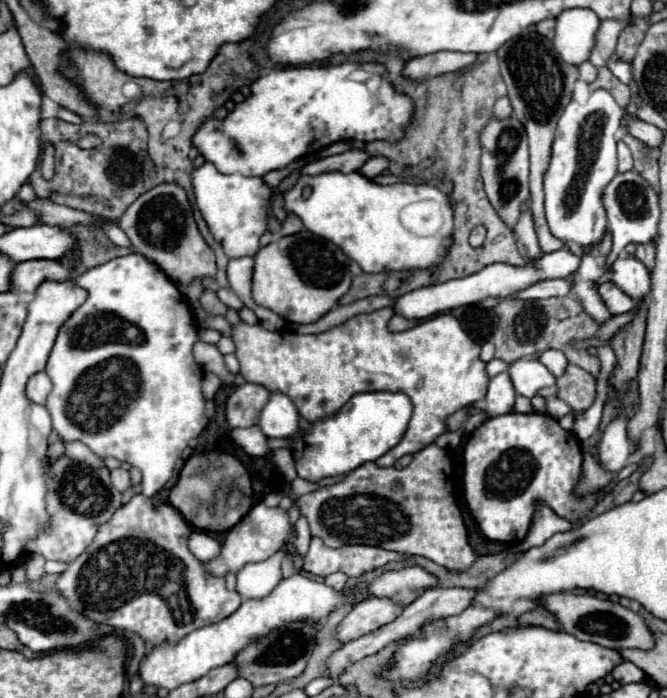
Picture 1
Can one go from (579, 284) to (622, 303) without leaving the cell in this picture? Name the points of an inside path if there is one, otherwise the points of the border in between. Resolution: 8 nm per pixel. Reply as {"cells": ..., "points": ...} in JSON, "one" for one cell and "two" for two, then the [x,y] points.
{"cells":"two","points":[[597,286],[598,293],[601,297],[601,302],[604,302],[604,305],[606,306],[606,309],[608,309],[609,314],[611,316]]}

